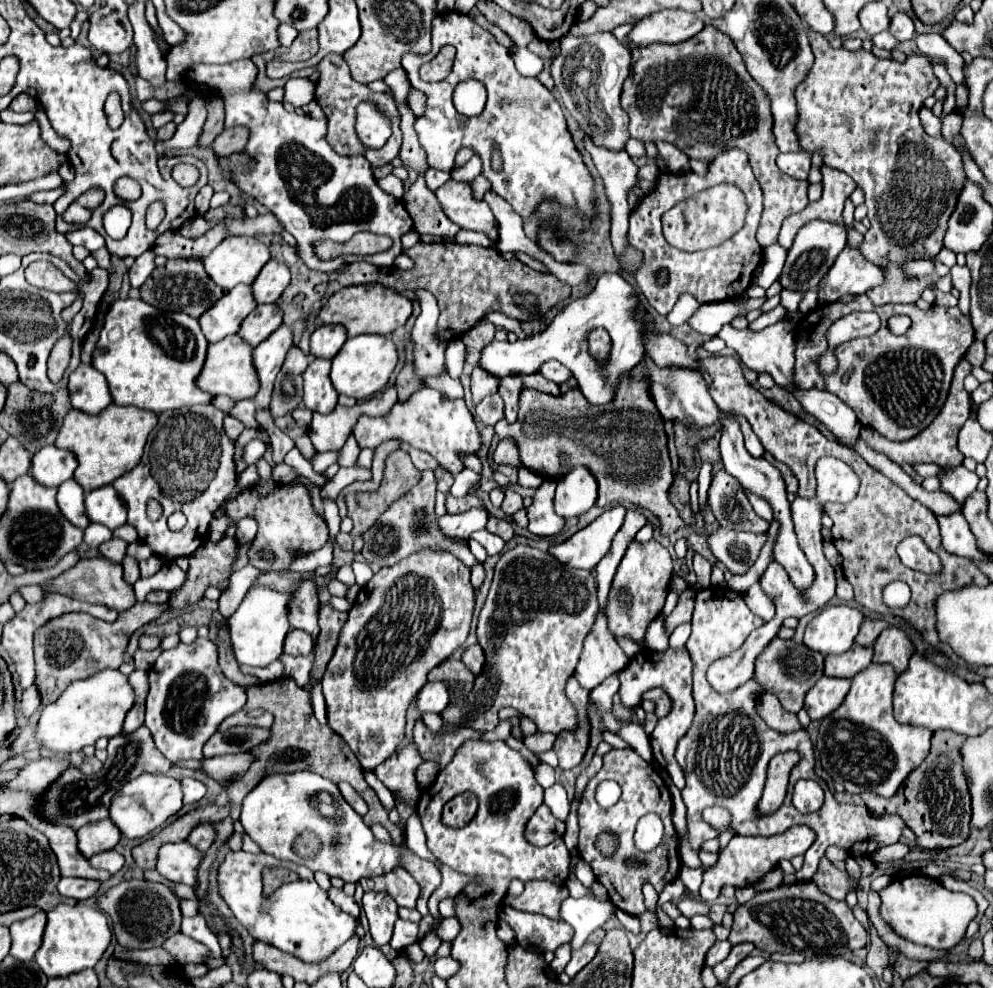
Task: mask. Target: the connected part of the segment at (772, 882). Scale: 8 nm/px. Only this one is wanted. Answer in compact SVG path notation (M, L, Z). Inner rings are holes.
M775 868L769 872L769 876L765 876L765 880L761 880L761 884L755 884L753 888L757 888L757 892L759 890L773 890L781 884L781 880L783 880L783 872L781 872L781 868Z

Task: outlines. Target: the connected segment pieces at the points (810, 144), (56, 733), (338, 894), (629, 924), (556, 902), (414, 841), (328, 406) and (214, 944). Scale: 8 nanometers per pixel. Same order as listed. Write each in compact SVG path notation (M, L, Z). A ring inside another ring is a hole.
M817 32L809 34L809 42L815 54L815 64L795 90L795 98L799 102L799 120L795 126L799 143L809 152L821 150L823 164L841 168L865 192L871 228L867 230L859 250L869 258L869 262L879 262L879 266L885 264L887 270L885 284L867 292L871 302L875 306L917 302L921 292L927 288L927 282L905 276L895 262L909 260L913 256L933 256L941 250L945 224L953 212L953 204L957 202L957 192L961 192L961 180L965 178L959 152L943 138L931 138L925 134L917 116L925 98L933 96L933 92L939 88L931 60L923 54L911 54L905 62L895 62L881 60L865 50L835 50L827 38Z
M103 670L91 678L77 680L49 706L43 708L35 726L35 742L41 748L71 754L89 744L95 744L101 736L113 738L121 732L121 724L129 708L133 706L133 690L119 670Z
M331 888L329 890L329 898L335 902L335 906L339 906L343 912L351 914L351 916L359 916L359 906L357 902L351 898L351 896L345 896L343 890L337 890L337 888Z
M617 912L617 918L621 920L621 924L627 928L627 930L631 930L633 934L639 934L639 920L637 918L633 918L633 916L629 916L627 912Z
M529 880L529 882L525 882L525 890L521 896L506 899L505 895L502 904L525 910L525 912L537 912L537 914L545 914L549 918L561 920L559 918L559 906L565 898L569 898L567 884L553 884L547 880Z
M414 811L406 822L405 842L420 858L438 866L438 859L429 852L420 816Z
M313 358L303 374L305 378L303 404L309 410L319 412L319 414L333 412L333 408L337 406L337 392L331 386L329 370L331 370L331 360Z
M201 914L193 916L193 918L183 918L183 924L181 924L181 934L205 944L215 958L223 958L221 956L221 948L219 948L219 940L217 936L213 936L213 932L209 930L205 918Z

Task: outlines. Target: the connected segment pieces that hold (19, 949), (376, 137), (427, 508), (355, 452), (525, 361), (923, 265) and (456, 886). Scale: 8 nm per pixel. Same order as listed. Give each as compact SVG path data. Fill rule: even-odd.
M39 912L31 918L13 922L11 930L11 950L9 954L17 960L31 960L37 948L41 946L41 936L45 928L45 912Z
M361 104L357 114L357 132L361 142L371 148L385 144L385 140L391 136L391 128L389 122L375 110L375 106Z
M425 470L421 474L419 484L405 494L403 498L395 500L379 518L377 524L373 524L367 532L363 532L363 558L371 564L377 566L393 566L395 562L407 558L409 554L417 550L443 550L443 552L453 552L465 566L473 566L477 560L469 552L469 546L465 542L459 542L455 538L445 536L439 530L437 524L437 514L435 514L435 476L431 470Z
M349 436L347 442L345 442L345 446L343 446L343 450L341 450L339 464L341 464L341 466L353 466L355 460L357 460L357 456L359 456L359 450L361 450L361 448L359 448L357 440L355 440L353 436Z
M603 274L589 296L571 302L565 310L561 310L555 316L555 320L543 332L517 342L499 342L499 340L489 342L481 350L479 366L489 374L493 374L495 378L503 378L511 374L533 374L545 360L559 360L573 372L573 376L577 378L578 388L591 404L607 404L607 400L613 400L619 374L635 368L645 356L643 338L649 334L653 324L637 316L641 308L643 300L637 294L635 286L631 286L619 274ZM599 326L609 332L613 344L607 368L599 368L597 362L587 352L587 334Z
M927 260L906 262L901 267L908 275L915 277L933 275L935 273L933 262Z
M439 864L439 872L443 876L443 882L441 886L431 894L429 898L429 910L431 910L431 916L437 916L439 910L437 910L437 904L443 900L443 898L449 898L449 896L455 896L457 892L461 892L461 888L469 882L469 878L461 876L459 872L455 870L449 870L449 868L443 868L443 864Z

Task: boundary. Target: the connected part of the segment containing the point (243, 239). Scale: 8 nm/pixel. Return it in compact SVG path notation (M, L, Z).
M227 236L203 260L203 266L217 286L231 290L237 284L253 284L269 258L267 246L259 240L251 236Z

